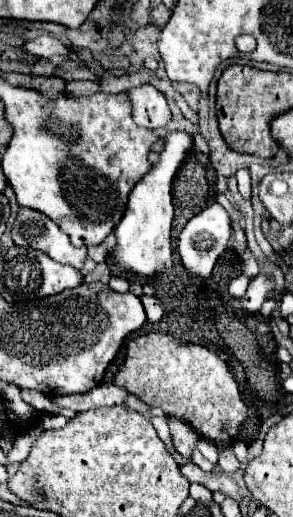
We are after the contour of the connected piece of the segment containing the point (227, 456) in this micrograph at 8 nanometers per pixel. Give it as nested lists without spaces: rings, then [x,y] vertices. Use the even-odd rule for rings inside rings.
[[[222,447],[222,449],[218,449],[218,451],[220,451],[218,467],[220,467],[224,473],[228,473],[228,475],[236,473],[236,471],[238,471],[238,467],[240,467],[240,463],[238,463],[238,459],[236,459],[236,455],[234,455],[232,447]]]

